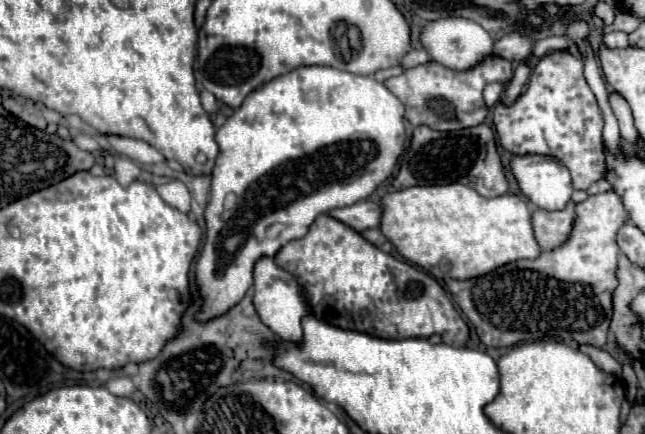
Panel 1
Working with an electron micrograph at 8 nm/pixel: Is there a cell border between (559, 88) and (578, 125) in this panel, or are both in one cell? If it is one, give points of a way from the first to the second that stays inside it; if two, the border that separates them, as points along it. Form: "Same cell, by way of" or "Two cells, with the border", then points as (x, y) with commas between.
Same cell, by way of (567, 105), (574, 113)

